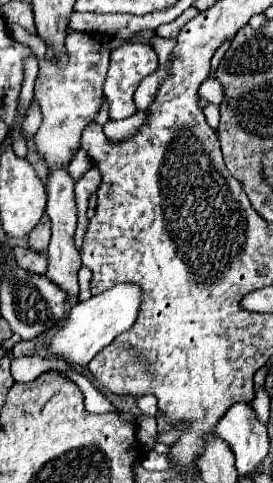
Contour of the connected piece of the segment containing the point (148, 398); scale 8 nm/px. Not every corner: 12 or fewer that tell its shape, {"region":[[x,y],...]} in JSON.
{"region":[[154,395],[136,397],[138,407],[148,417],[158,417]]}

